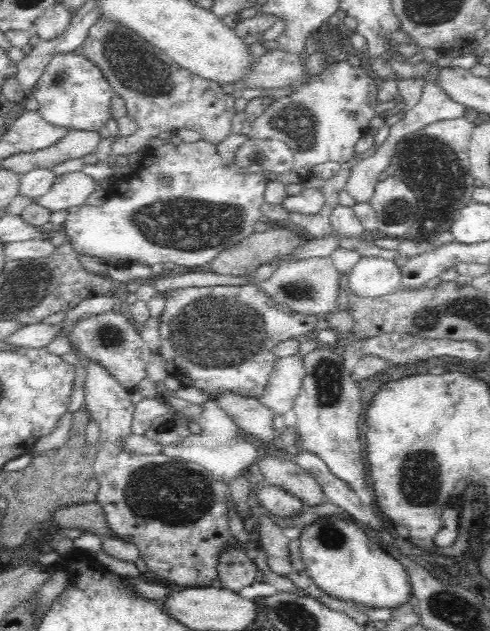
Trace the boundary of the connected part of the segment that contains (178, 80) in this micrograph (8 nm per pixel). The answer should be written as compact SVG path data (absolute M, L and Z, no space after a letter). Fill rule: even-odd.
M99 17L83 42L82 52L104 73L112 90L125 100L127 114L137 122L134 134L119 138L111 146L116 157L142 153L148 140L160 132L191 128L200 134L202 140L214 144L230 135L230 120L236 112L235 98L224 93L218 82L206 80L178 66L162 50L126 27Z

